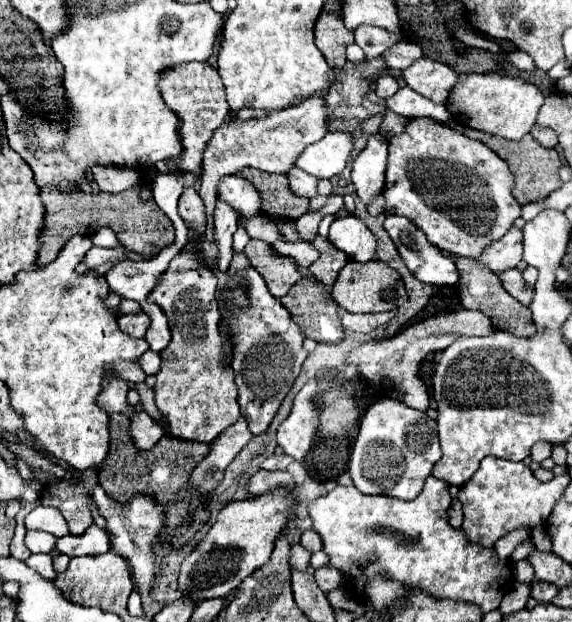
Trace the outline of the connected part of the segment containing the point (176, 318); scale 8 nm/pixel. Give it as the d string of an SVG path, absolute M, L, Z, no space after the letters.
M194 188L182 192L178 200L178 214L190 230L188 244L170 260L168 270L148 294L148 302L158 304L164 310L172 332L172 342L160 352L162 366L156 374L154 392L156 406L166 418L172 436L210 444L224 428L232 426L240 418L236 402L238 388L234 384L232 368L222 366L216 274L206 262L202 262L198 250L198 240L206 234L206 206Z

